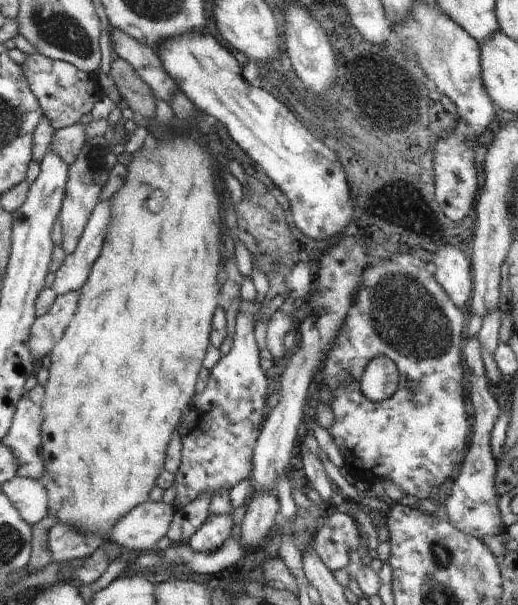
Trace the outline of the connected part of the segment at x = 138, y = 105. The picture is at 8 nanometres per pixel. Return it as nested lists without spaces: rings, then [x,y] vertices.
[[[122,57],[112,60],[109,75],[129,108],[147,119],[155,116],[157,100],[153,90],[138,76],[129,62]]]

